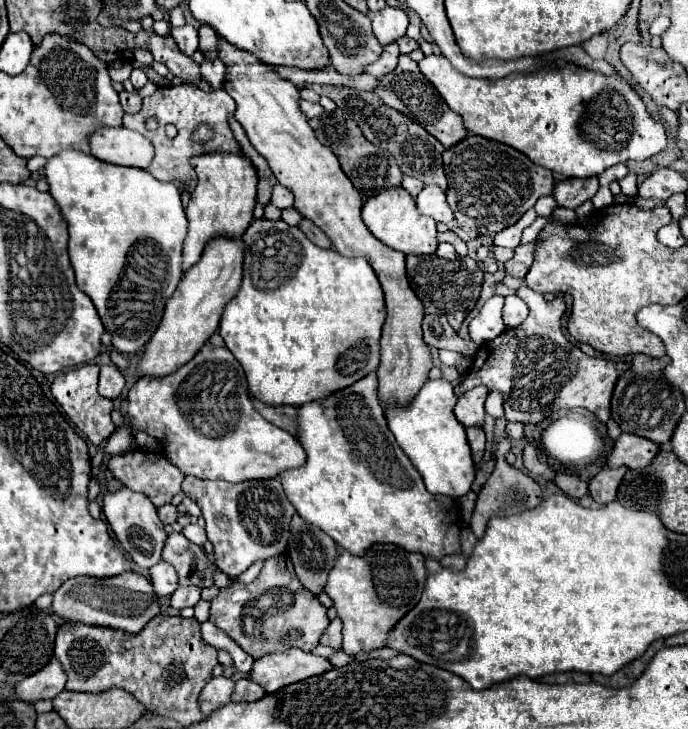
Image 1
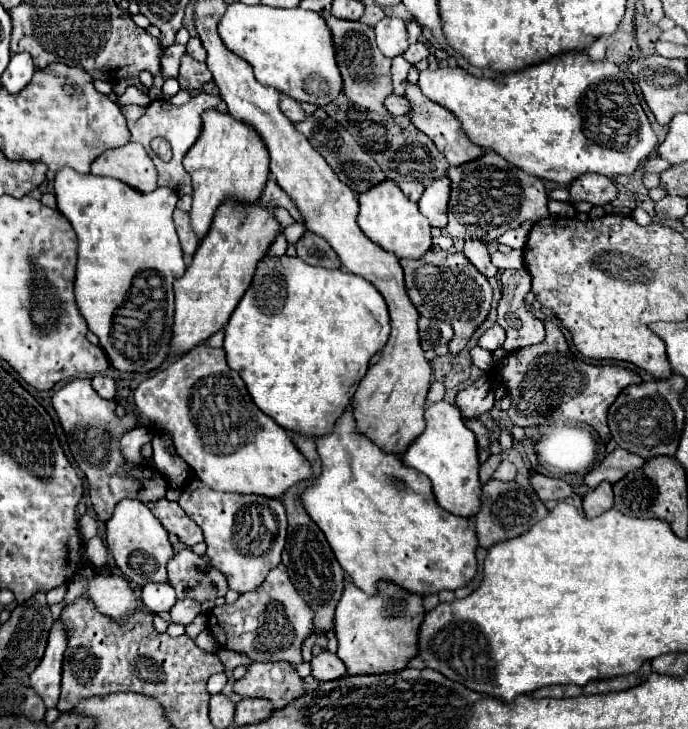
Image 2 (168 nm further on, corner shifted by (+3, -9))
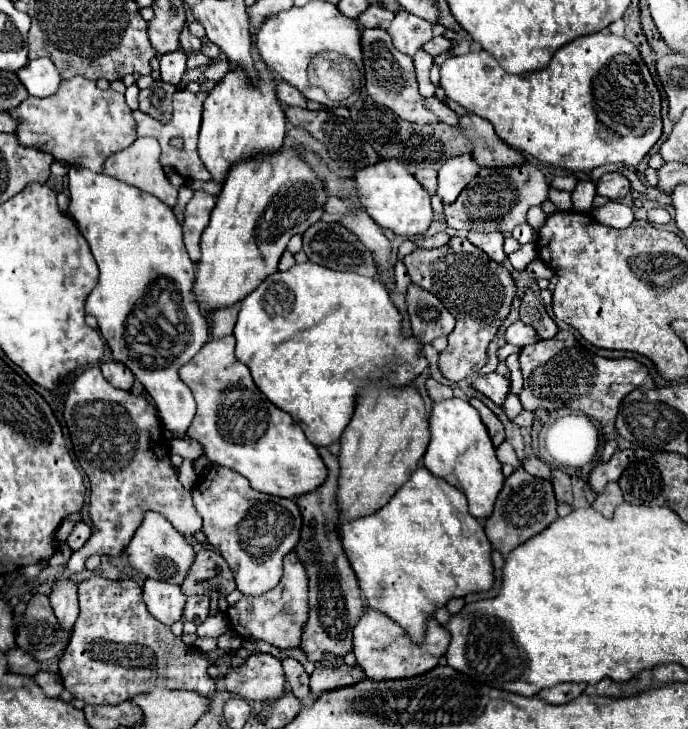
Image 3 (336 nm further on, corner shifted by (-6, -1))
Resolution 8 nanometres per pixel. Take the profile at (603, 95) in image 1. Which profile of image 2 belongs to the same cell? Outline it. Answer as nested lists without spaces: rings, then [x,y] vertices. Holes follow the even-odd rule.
[[[583,52],[557,56],[499,80],[475,78],[457,66],[439,66],[419,74],[419,88],[429,100],[457,116],[463,132],[473,144],[497,152],[523,172],[565,186],[587,172],[603,174],[607,178],[633,174],[657,146],[657,134],[639,104],[633,82],[613,62],[591,62]]]

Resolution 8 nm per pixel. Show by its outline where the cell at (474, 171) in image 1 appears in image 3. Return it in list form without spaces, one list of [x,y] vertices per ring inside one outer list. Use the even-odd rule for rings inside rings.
[[[532,166],[518,168],[482,168],[480,174],[460,192],[460,196],[444,206],[446,224],[454,230],[476,232],[512,232],[518,224],[526,222],[530,206],[540,206],[548,198],[548,182],[544,174]]]

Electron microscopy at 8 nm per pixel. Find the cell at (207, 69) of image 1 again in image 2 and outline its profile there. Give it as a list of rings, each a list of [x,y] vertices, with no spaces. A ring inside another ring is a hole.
[[[183,56],[181,60],[181,72],[179,72],[179,84],[181,88],[199,90],[205,82],[211,80],[211,72],[205,62],[197,62],[191,56]]]

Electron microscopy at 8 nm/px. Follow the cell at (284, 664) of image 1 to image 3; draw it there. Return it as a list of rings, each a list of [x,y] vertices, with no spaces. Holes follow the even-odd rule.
[[[252,654],[242,666],[226,672],[224,686],[230,694],[236,694],[244,700],[266,702],[284,696],[286,678],[278,658],[272,654]]]

